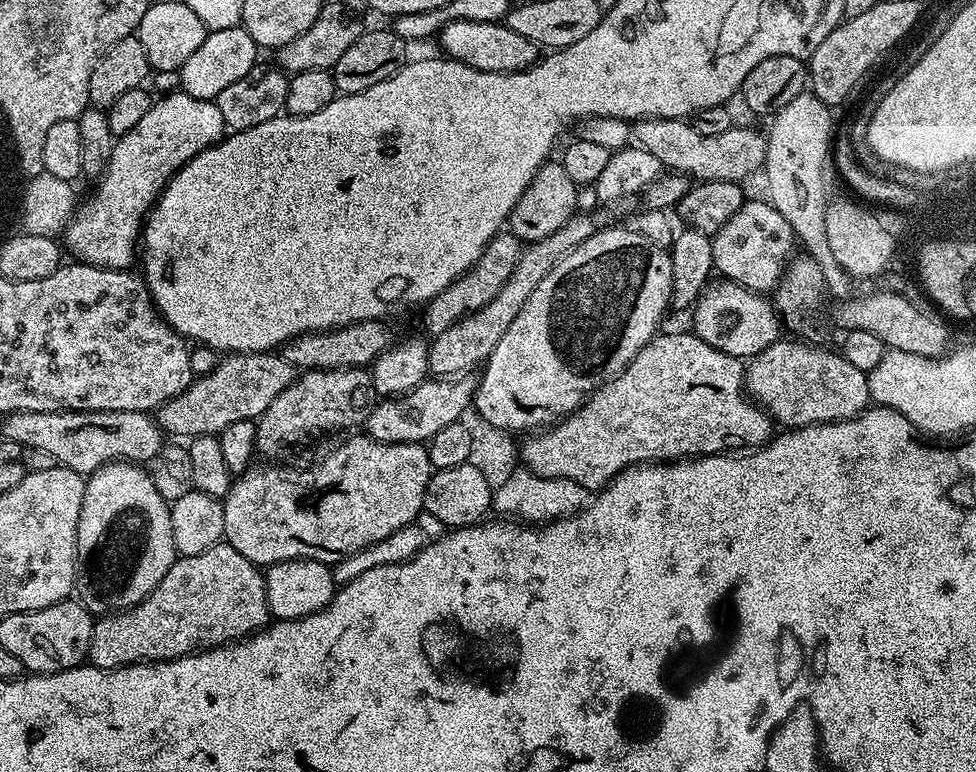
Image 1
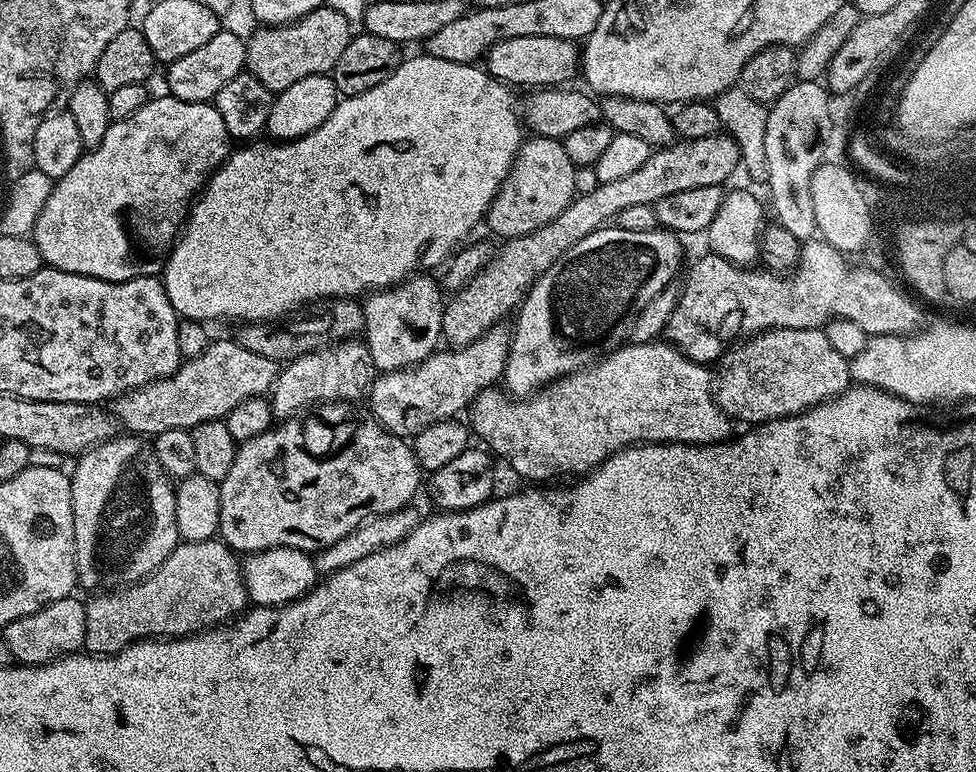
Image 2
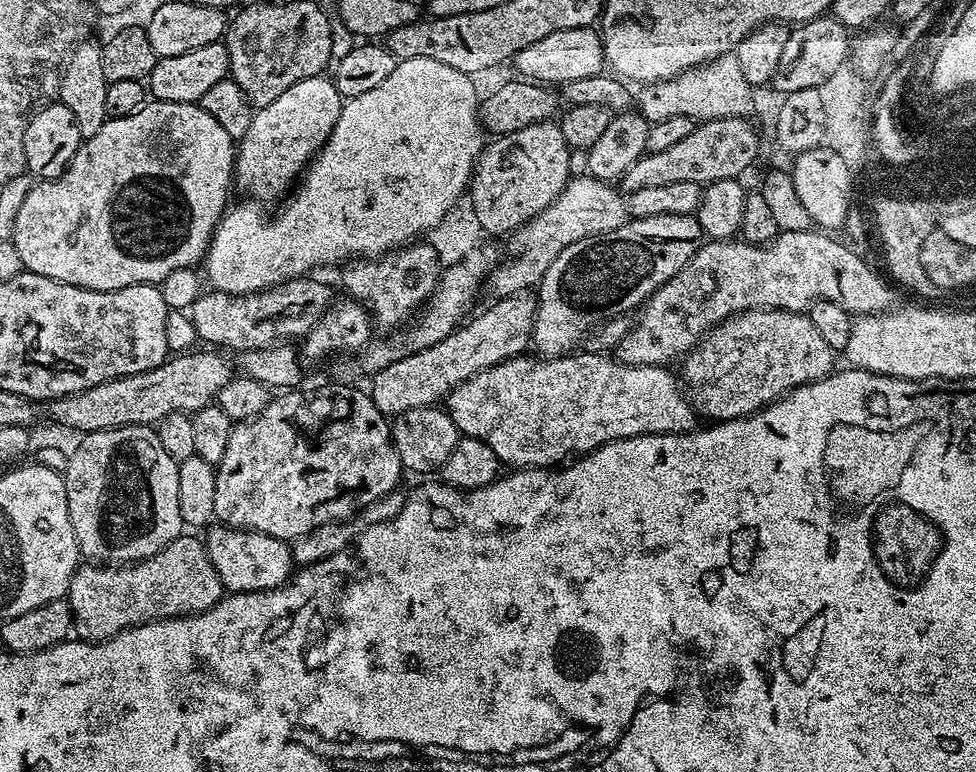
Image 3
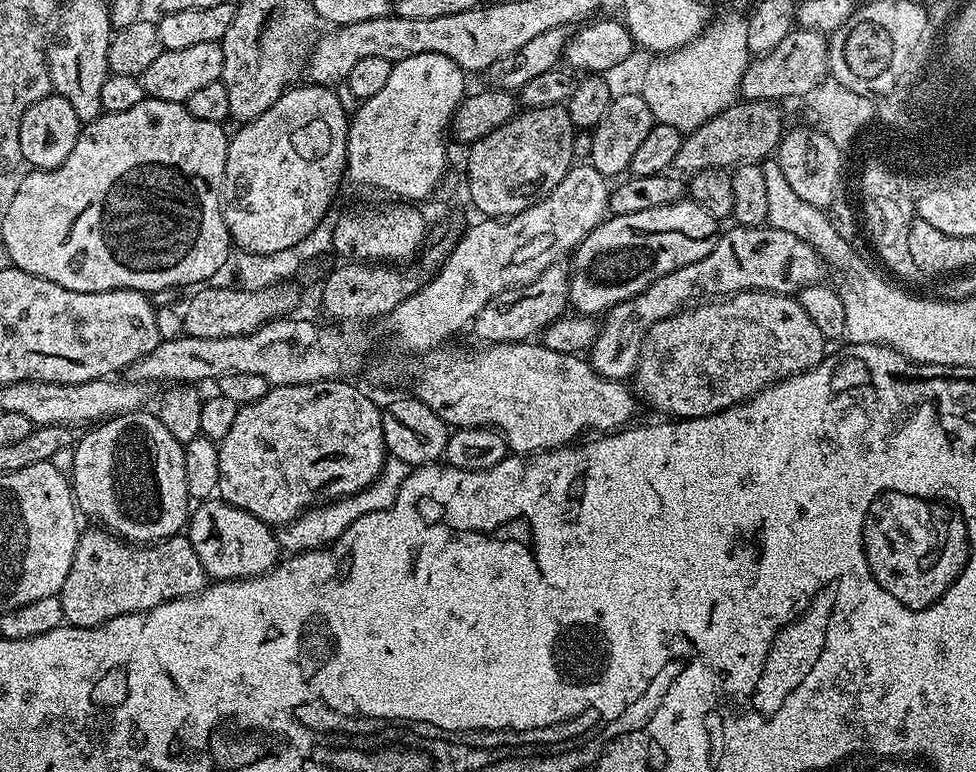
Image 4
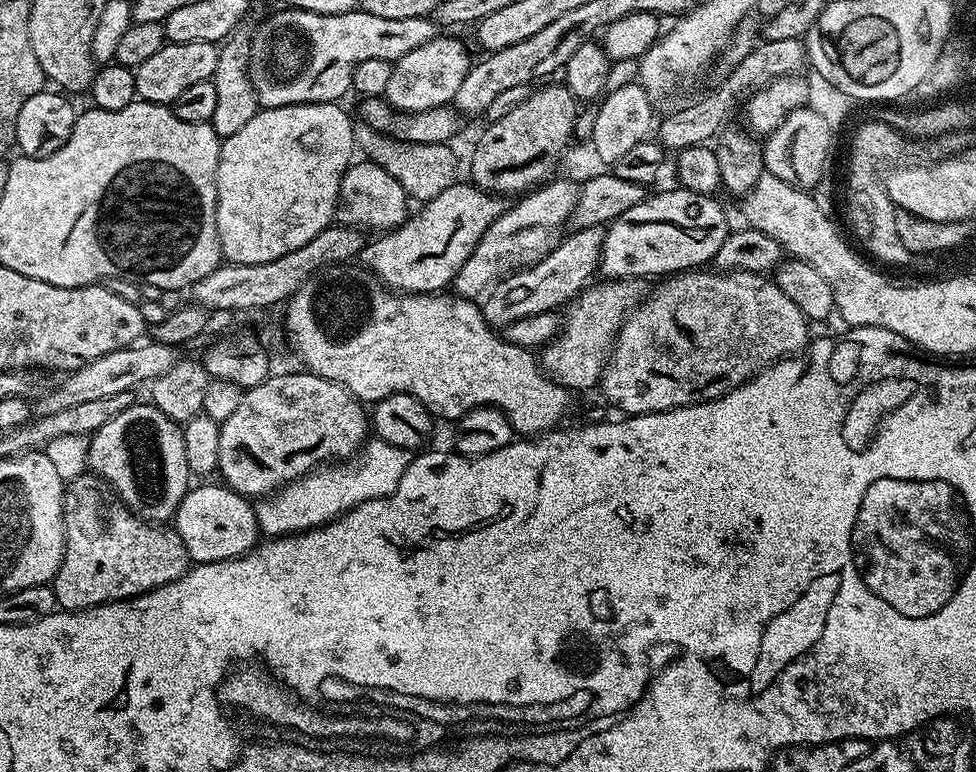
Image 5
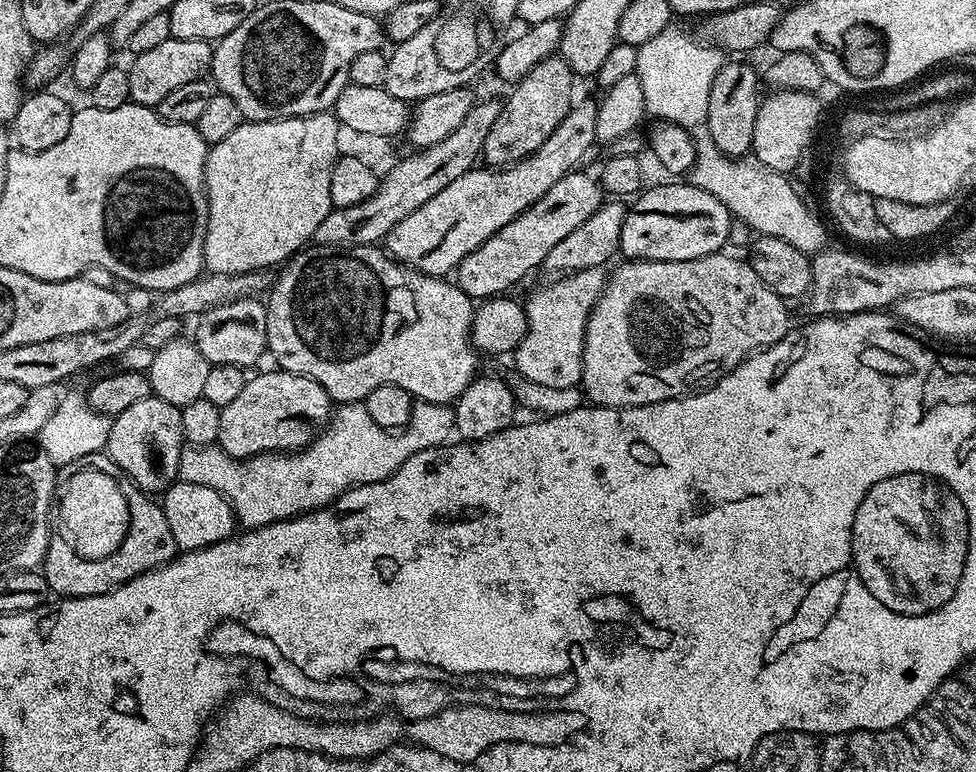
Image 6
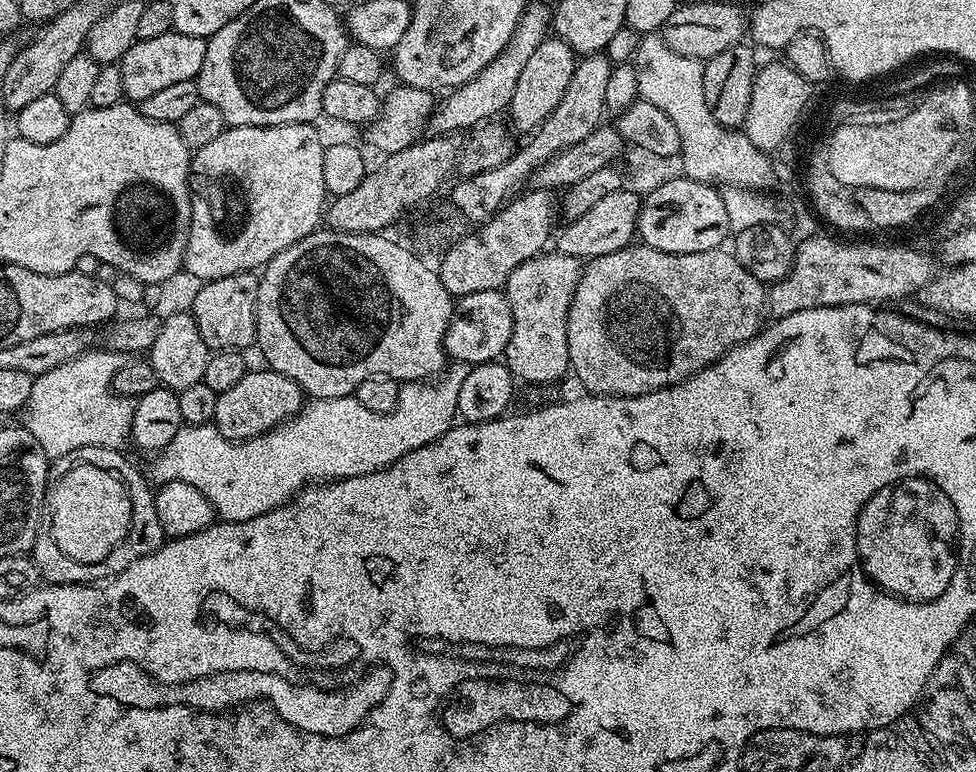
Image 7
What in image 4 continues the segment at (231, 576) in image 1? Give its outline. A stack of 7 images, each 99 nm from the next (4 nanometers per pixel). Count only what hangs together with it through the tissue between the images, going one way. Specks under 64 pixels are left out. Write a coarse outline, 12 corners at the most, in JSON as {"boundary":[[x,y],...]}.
{"boundary":[[184,534],[154,543],[126,578],[71,564],[65,621],[92,628],[206,587]]}

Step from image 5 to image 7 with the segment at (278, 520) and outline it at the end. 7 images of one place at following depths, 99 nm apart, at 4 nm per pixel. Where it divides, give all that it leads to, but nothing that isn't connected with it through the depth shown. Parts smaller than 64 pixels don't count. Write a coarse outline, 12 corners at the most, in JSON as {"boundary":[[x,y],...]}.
{"boundary":[[469,365],[401,383],[386,414],[309,399],[249,440],[182,426],[157,481],[229,524],[313,482],[377,472],[457,423]]}

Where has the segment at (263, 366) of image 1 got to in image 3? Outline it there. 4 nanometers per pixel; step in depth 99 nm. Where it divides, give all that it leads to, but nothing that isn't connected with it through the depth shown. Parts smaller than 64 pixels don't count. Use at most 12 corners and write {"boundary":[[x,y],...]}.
{"boundary":[[216,350],[47,405],[76,434],[155,426],[213,403],[234,375]]}

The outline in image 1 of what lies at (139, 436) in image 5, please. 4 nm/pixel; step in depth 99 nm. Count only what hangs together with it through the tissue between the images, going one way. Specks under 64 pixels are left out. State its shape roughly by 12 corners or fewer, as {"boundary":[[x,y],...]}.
{"boundary":[[139,464],[85,479],[75,595],[138,606],[178,553]]}

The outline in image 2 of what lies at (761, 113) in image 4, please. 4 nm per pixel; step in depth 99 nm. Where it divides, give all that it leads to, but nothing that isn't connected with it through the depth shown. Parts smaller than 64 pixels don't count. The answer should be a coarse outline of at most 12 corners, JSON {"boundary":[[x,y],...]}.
{"boundary":[[728,134],[657,147],[530,234],[447,297],[443,343],[470,346],[537,276],[630,206],[727,185]]}

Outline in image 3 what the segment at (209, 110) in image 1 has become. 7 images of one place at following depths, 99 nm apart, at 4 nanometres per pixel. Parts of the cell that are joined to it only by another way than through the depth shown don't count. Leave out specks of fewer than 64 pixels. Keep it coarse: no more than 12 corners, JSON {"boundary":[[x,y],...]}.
{"boundary":[[149,99],[33,183],[27,271],[117,292],[203,261],[237,145]]}

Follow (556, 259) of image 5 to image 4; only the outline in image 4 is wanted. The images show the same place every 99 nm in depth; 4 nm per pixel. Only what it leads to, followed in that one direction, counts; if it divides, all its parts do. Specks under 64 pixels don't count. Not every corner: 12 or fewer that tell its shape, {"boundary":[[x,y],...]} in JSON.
{"boundary":[[568,268],[502,290],[474,321],[485,345],[527,341],[565,315]]}

